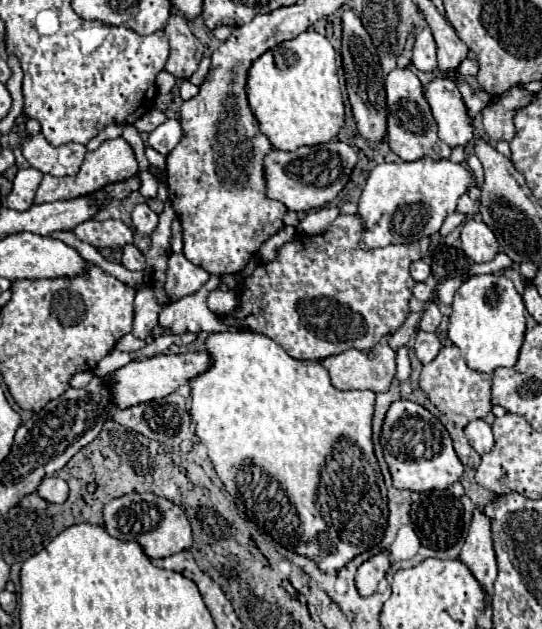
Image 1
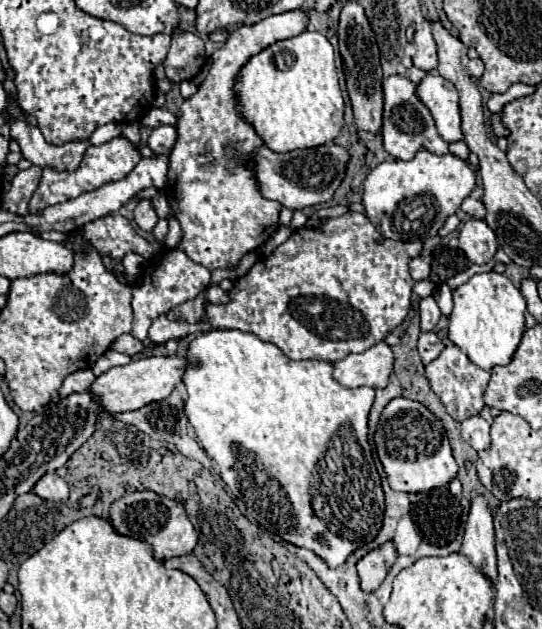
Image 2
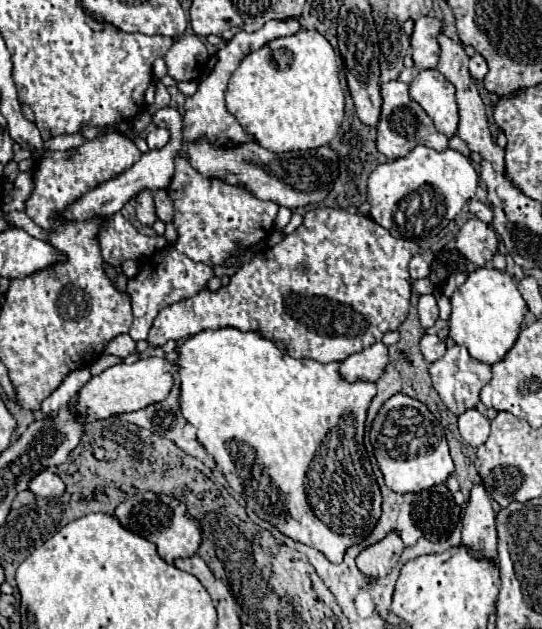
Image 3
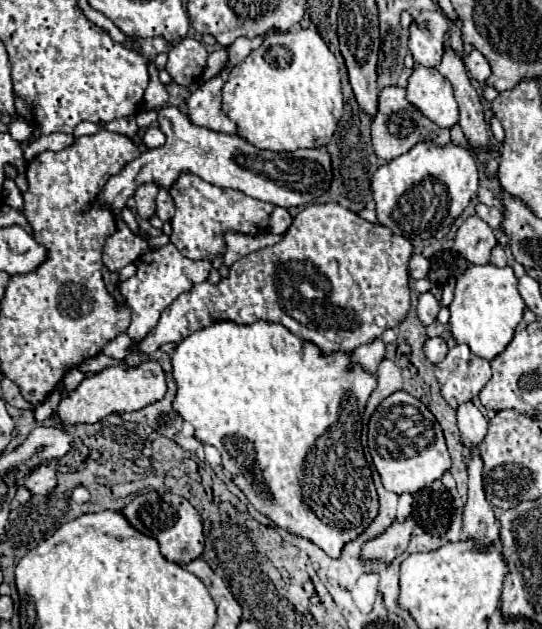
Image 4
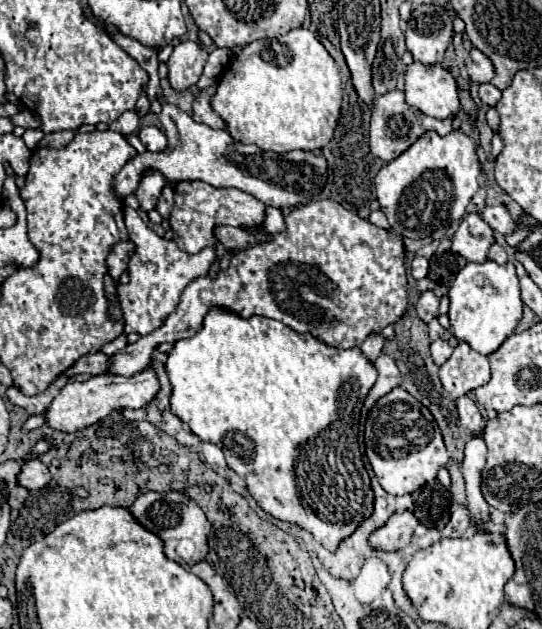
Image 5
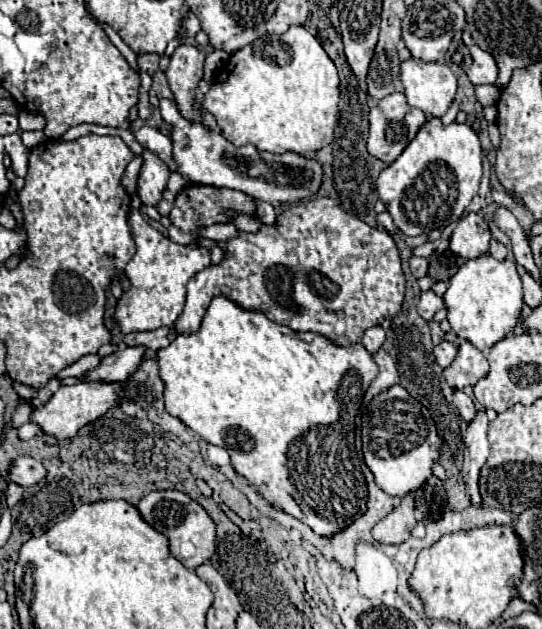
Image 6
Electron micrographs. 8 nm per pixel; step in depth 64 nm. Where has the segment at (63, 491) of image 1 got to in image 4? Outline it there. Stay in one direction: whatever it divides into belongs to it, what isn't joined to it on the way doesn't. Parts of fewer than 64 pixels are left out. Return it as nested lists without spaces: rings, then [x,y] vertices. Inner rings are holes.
[[[38,466],[32,474],[26,476],[26,482],[24,482],[24,486],[26,486],[32,494],[42,494],[42,496],[50,494],[50,490],[52,490],[56,484],[58,484],[56,472],[54,472],[52,468],[48,468],[48,466]]]

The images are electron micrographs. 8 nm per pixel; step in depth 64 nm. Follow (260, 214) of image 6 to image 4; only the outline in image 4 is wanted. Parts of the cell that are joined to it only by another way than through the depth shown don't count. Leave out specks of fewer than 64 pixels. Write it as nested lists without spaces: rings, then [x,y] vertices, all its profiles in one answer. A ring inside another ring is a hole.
[[[276,208],[270,216],[270,232],[272,234],[284,234],[292,222],[292,216],[286,208]]]

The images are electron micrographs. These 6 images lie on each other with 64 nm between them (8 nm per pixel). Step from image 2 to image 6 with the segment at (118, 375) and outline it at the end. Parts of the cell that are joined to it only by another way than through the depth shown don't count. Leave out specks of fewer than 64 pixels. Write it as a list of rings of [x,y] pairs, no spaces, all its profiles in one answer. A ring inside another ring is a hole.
[[[94,380],[94,382],[78,382],[74,386],[60,386],[60,390],[42,408],[32,412],[32,422],[40,424],[40,428],[46,434],[52,434],[58,440],[74,438],[76,432],[82,426],[86,426],[92,420],[106,414],[112,406],[118,406],[122,398],[128,398],[128,400],[136,402],[140,388],[142,388],[142,384],[126,386],[126,382],[98,382],[98,380]]]

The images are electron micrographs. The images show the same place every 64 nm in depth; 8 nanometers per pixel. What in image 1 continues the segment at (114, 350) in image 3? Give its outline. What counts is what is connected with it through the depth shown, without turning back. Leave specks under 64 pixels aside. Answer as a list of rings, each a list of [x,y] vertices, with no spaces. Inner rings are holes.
[[[126,334],[126,336],[116,344],[116,348],[122,350],[122,352],[138,352],[138,350],[142,350],[144,346],[146,346],[146,340],[138,340],[138,338],[134,338],[132,334]]]

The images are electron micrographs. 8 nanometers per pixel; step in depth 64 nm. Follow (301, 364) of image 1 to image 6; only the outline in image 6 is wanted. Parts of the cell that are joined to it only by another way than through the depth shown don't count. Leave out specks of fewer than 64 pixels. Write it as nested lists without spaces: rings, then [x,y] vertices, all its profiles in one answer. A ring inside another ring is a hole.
[[[216,296],[210,304],[210,308],[204,314],[202,326],[196,334],[192,336],[176,336],[168,348],[158,350],[158,364],[160,364],[160,374],[164,380],[164,400],[166,400],[166,410],[172,416],[178,416],[188,428],[192,428],[196,434],[202,436],[202,440],[216,444],[224,448],[230,454],[234,470],[244,476],[252,486],[258,486],[258,494],[276,510],[282,510],[306,526],[314,530],[318,536],[334,536],[336,532],[344,530],[350,526],[356,518],[360,518],[366,512],[366,502],[368,502],[368,486],[364,472],[358,462],[358,452],[354,444],[354,430],[356,430],[356,414],[362,404],[366,388],[372,384],[372,380],[378,374],[378,366],[372,358],[372,354],[362,346],[362,344],[352,344],[352,346],[336,346],[328,338],[314,334],[314,332],[294,332],[288,326],[282,326],[278,322],[268,320],[262,312],[250,312],[242,310],[234,302]]]

